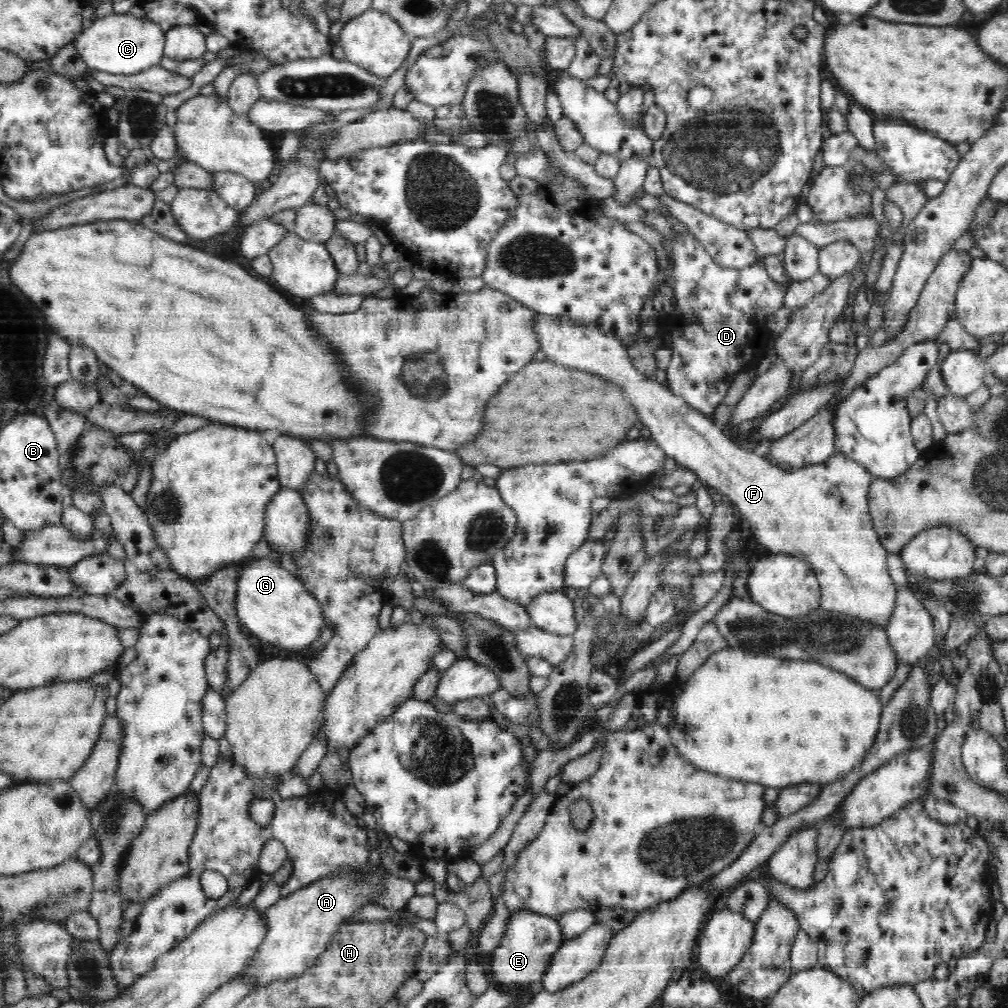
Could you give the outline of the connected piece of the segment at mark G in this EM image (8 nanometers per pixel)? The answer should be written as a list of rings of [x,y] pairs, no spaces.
[[[267,555],[263,558],[250,557],[239,564],[237,582],[236,613],[242,626],[246,624],[256,637],[268,640],[282,650],[298,654],[312,650],[310,646],[318,638],[327,618],[323,606],[304,589],[297,575]]]

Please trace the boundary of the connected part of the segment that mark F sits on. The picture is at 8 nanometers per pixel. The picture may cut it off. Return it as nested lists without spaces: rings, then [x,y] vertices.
[[[536,313],[535,332],[538,332],[539,350],[548,361],[568,368],[592,372],[603,376],[612,384],[620,384],[628,396],[632,408],[636,408],[641,422],[651,431],[652,438],[662,447],[667,458],[698,474],[700,482],[714,486],[725,499],[731,502],[740,517],[750,522],[756,540],[772,550],[774,554],[792,555],[802,559],[812,569],[820,584],[820,607],[838,616],[850,615],[886,628],[896,608],[896,586],[890,577],[886,555],[889,553],[880,542],[873,528],[868,504],[868,489],[874,476],[864,465],[849,460],[842,452],[834,452],[823,463],[783,471],[780,466],[770,464],[765,457],[746,451],[724,434],[714,420],[702,412],[692,409],[684,399],[675,396],[668,386],[634,369],[621,340],[606,334],[596,327],[574,325],[564,319],[552,318]]]

